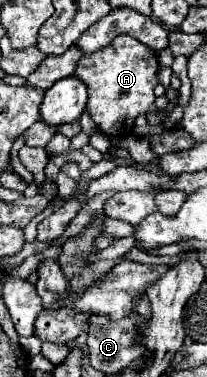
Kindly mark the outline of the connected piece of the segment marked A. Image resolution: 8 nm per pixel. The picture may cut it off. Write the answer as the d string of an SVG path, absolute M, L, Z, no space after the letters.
M117 36L109 46L79 60L75 76L87 86L87 110L97 128L109 138L123 138L133 132L139 114L157 112L155 86L159 84L157 54L131 36Z

